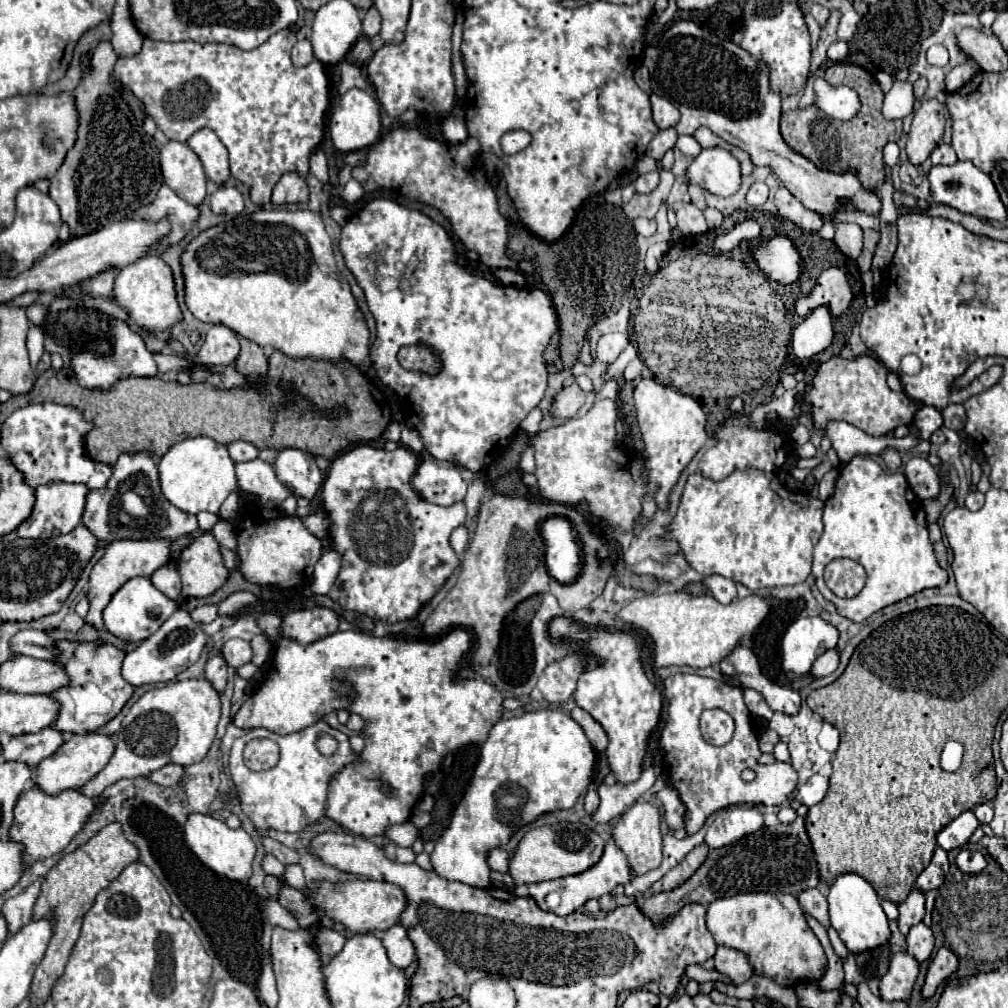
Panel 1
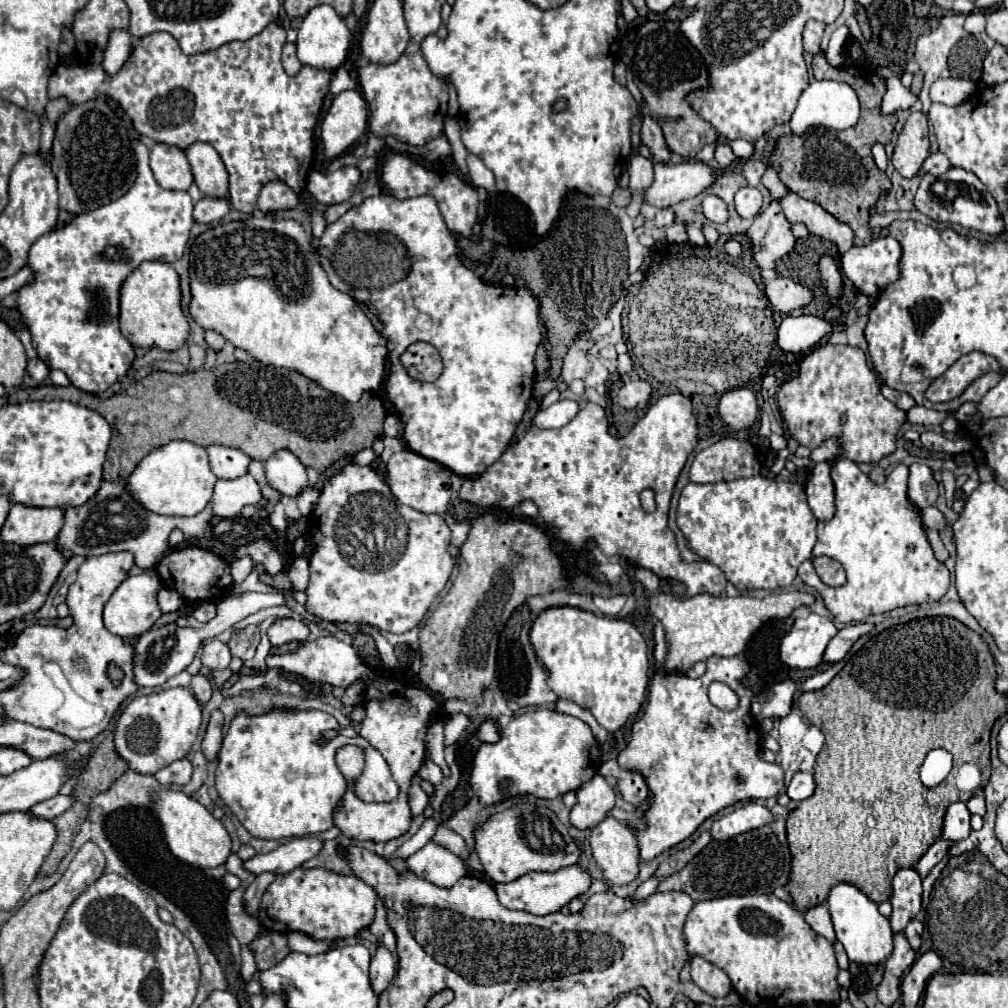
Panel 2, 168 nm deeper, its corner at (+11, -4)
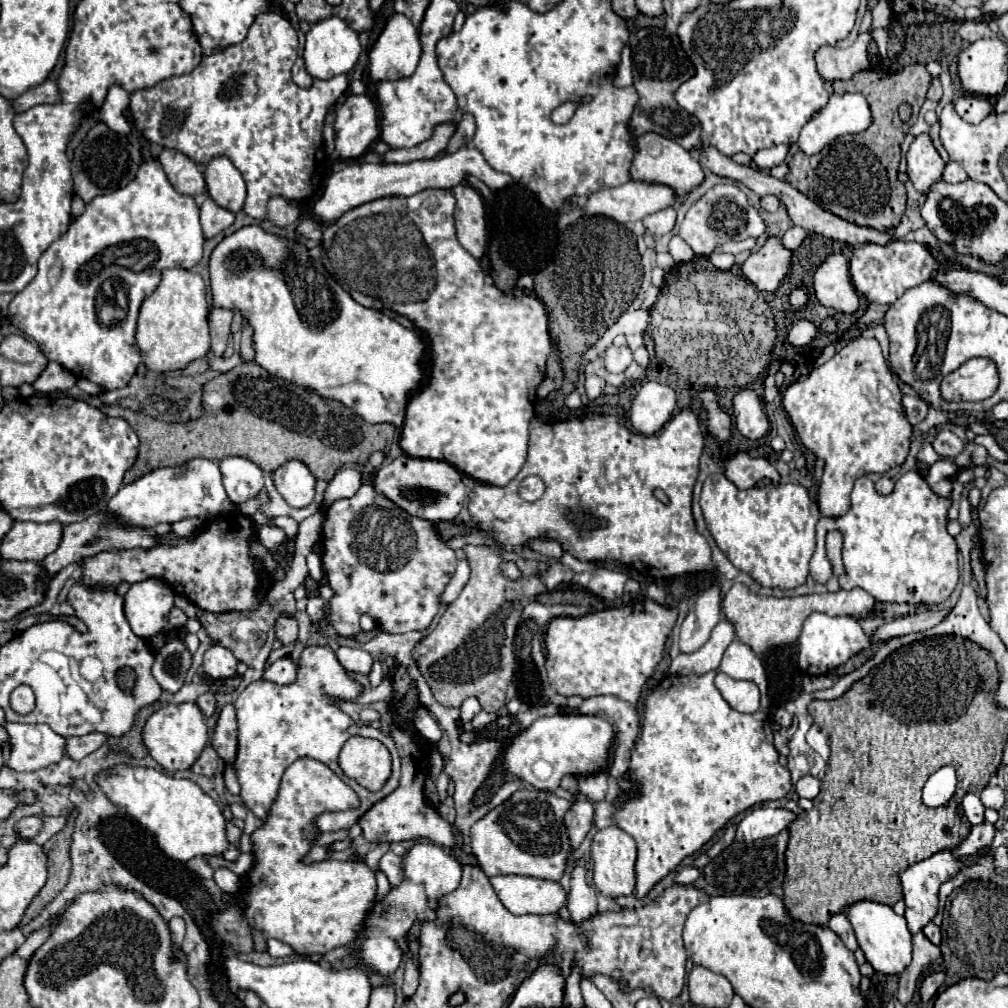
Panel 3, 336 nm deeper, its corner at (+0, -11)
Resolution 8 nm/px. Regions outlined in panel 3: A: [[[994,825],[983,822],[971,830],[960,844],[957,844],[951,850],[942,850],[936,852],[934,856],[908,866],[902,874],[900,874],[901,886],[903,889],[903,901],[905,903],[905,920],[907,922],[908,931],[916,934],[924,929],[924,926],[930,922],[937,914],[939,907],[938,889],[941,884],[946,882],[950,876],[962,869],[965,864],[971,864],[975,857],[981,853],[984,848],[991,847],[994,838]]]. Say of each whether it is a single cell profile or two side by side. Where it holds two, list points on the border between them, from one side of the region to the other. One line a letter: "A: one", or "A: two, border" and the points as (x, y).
A: two, border (949, 852), (956, 857), (975, 856)

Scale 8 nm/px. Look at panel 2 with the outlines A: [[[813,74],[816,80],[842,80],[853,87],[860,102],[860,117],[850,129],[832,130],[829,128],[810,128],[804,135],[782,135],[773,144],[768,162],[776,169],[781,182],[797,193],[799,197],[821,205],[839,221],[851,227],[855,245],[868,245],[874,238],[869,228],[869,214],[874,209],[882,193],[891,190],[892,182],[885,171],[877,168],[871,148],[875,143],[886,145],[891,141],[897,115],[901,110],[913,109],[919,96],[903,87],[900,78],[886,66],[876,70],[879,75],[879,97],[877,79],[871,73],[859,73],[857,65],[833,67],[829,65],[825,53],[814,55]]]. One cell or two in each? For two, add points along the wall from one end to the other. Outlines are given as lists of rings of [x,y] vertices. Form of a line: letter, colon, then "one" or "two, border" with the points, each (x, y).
A: two, border (879, 76), (885, 82), (885, 91), (881, 97), (879, 107), (883, 113), (895, 113)

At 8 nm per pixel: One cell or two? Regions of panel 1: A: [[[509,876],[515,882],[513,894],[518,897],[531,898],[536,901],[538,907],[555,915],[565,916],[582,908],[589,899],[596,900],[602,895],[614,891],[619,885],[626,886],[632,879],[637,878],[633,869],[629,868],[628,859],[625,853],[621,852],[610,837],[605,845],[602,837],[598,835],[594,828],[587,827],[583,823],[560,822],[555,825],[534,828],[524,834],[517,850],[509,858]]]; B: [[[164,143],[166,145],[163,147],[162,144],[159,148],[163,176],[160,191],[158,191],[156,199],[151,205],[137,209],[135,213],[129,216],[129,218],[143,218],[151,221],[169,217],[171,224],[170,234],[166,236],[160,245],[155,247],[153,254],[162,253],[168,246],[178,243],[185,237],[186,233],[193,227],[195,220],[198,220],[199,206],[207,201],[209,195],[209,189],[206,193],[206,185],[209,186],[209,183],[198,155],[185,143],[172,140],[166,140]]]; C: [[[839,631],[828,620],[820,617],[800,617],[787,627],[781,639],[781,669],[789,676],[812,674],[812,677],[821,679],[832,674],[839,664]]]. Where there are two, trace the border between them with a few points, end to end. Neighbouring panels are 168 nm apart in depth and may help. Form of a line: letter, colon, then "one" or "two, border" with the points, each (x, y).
A: two, border (605, 845), (599, 859), (582, 872), (516, 886)
B: two, border (163, 184), (169, 186), (183, 200), (198, 207)
C: two, border (836, 647), (828, 648), (811, 665), (809, 672)

